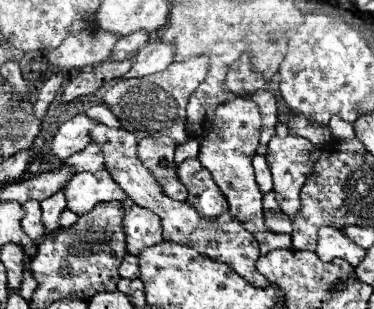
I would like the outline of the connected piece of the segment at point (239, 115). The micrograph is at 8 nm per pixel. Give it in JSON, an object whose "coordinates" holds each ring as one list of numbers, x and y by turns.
{"coordinates":[[234,98,216,108,216,118,212,122,212,128,208,136,200,142,200,156,198,160,204,164,204,168,210,170,214,176,216,186,222,190,230,204,230,214,240,218,240,222,248,228,248,232,258,240,260,252,268,254,276,248,292,248,290,234,276,234,270,232,264,226,264,214,262,214,262,192,258,190,258,184,254,180,254,168,252,168,252,156,258,148,258,136,260,136,260,110,250,98]]}

